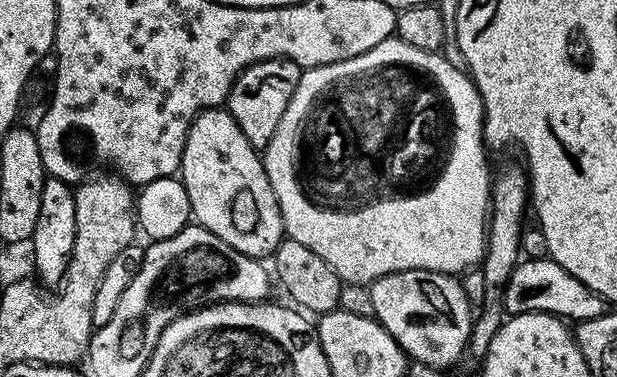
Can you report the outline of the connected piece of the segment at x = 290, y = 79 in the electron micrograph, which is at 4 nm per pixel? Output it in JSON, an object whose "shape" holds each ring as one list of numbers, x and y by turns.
{"shape":[[267,58,250,64,234,80,226,109,234,116,238,128,242,128,242,136,250,140,257,152,262,152,270,144,274,132,278,132,278,122,298,87,301,71,301,66,289,58]]}

